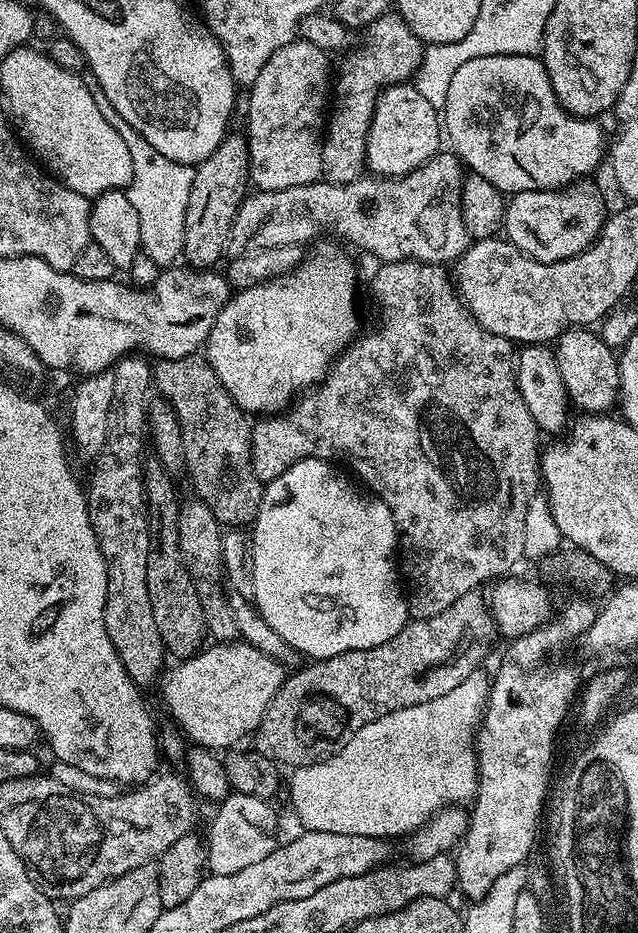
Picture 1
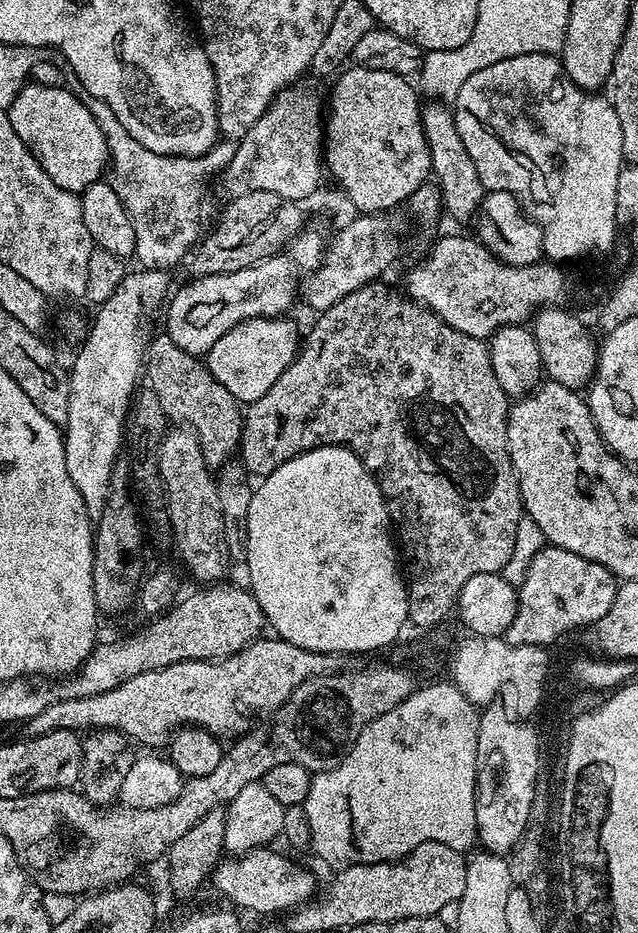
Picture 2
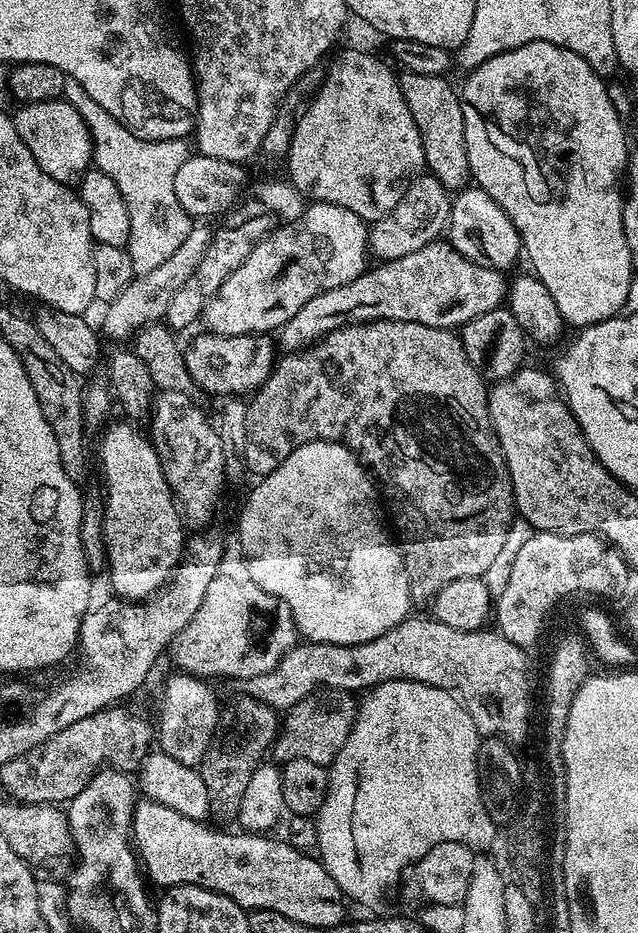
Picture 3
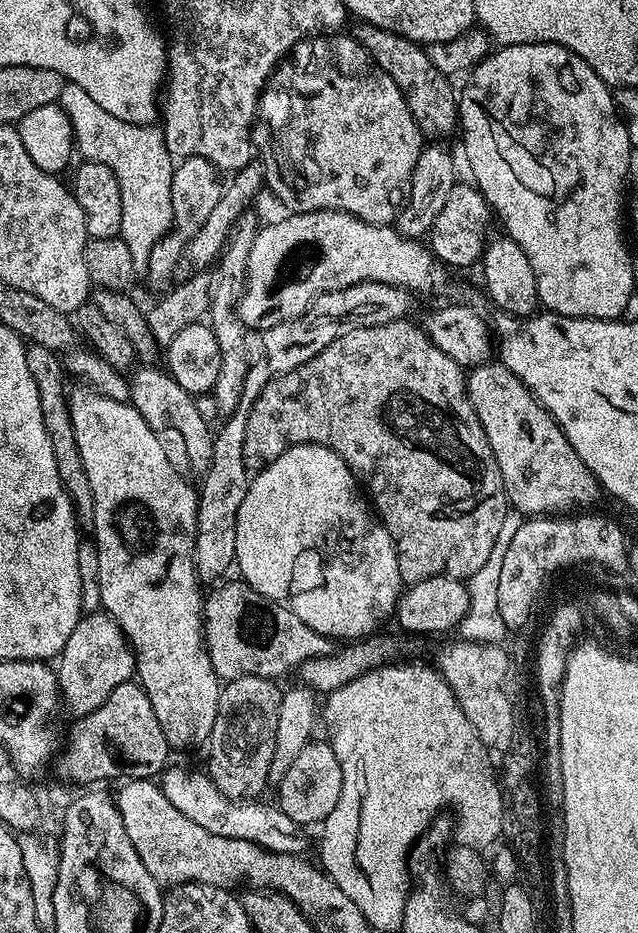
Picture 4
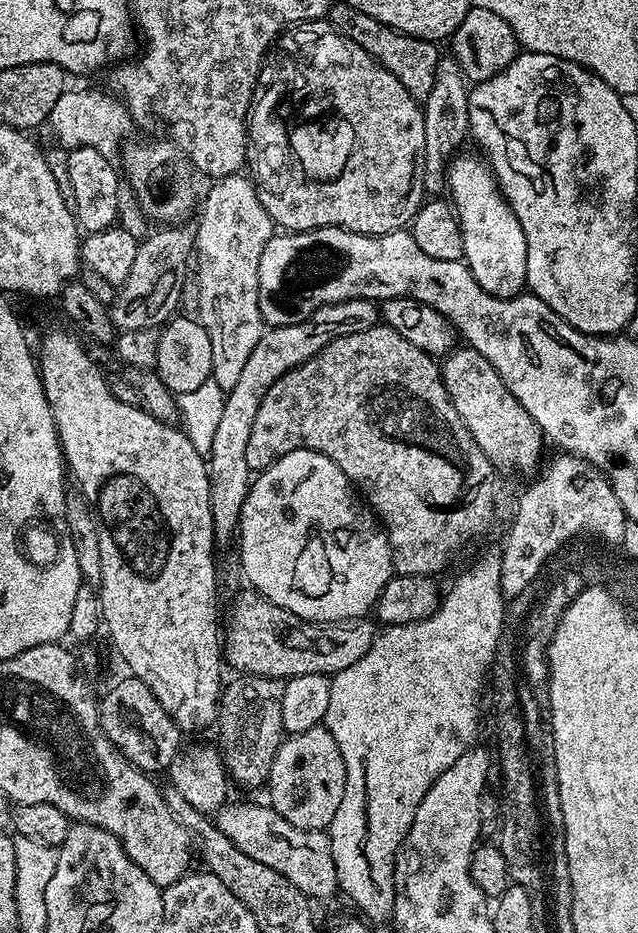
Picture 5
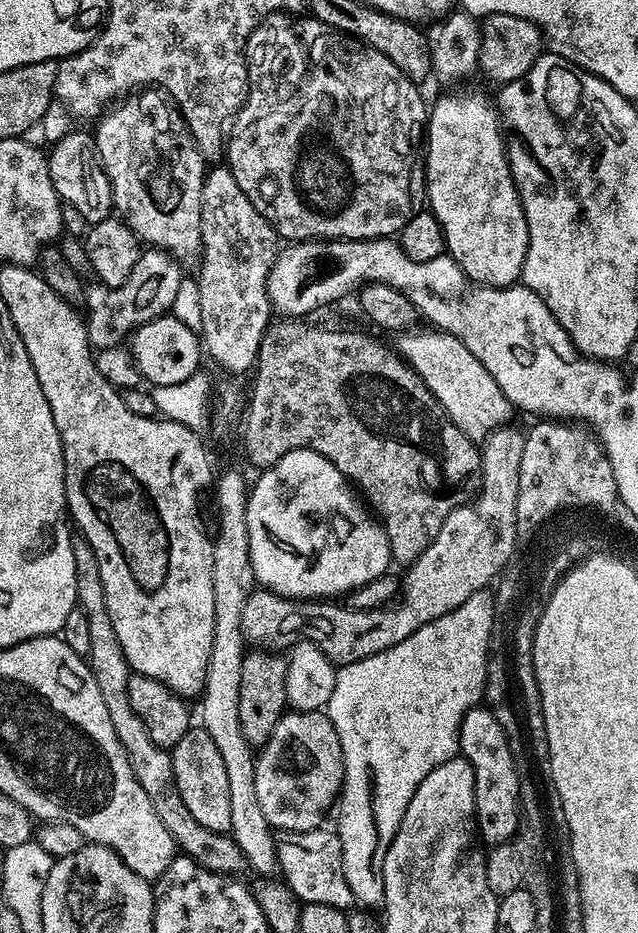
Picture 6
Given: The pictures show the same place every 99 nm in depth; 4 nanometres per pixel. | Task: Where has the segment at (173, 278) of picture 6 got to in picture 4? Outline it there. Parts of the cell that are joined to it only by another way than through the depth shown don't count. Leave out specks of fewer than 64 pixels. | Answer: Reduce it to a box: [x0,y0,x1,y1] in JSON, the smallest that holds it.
[146,156,223,282]

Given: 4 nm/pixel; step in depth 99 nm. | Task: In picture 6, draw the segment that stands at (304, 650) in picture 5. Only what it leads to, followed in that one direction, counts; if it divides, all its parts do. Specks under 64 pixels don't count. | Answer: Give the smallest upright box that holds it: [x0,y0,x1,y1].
[242,426,524,666]

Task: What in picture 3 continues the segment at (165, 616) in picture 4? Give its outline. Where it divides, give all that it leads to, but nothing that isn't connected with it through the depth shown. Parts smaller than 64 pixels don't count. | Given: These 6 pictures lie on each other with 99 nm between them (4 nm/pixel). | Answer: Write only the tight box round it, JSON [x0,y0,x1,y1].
[100,422,221,769]

